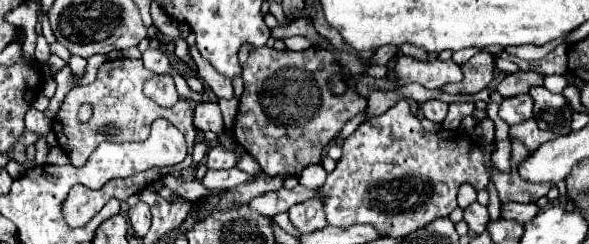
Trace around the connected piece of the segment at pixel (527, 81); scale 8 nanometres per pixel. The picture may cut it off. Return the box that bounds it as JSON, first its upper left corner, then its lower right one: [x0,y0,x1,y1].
[497,72,543,98]

